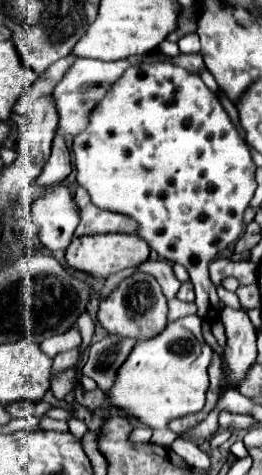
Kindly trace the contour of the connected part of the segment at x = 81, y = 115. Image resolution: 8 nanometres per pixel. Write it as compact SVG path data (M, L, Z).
M78 58L66 72L66 76L60 80L60 84L52 90L52 98L58 110L58 124L60 130L74 136L78 132L82 132L88 124L88 112L94 106L96 100L100 100L106 90L112 86L112 82L116 78L122 76L122 72L130 66L130 64L138 64L138 58L130 58L130 60L118 60L118 62L100 62L100 60L86 60L86 58Z

